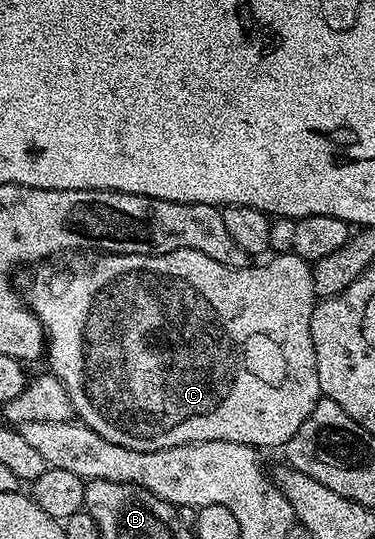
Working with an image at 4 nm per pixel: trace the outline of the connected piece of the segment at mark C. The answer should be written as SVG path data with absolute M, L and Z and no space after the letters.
M190 249L159 255L81 251L74 257L77 258L70 269L64 269L61 265L52 269L49 263L41 263L34 268L33 278L29 281L27 304L45 328L48 368L63 383L73 404L76 420L91 427L95 435L103 435L107 443L119 443L119 447L131 447L131 451L159 451L204 441L283 447L292 439L295 431L303 427L303 419L315 411L321 388L315 363L315 347L311 339L311 315L318 295L313 289L313 266L310 262L291 251L270 256L266 265L253 263L243 269L215 263L215 259L207 259L203 251Z

